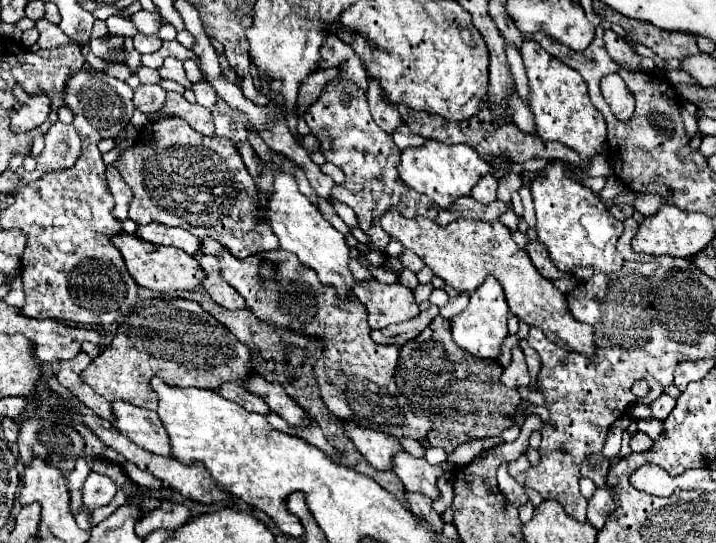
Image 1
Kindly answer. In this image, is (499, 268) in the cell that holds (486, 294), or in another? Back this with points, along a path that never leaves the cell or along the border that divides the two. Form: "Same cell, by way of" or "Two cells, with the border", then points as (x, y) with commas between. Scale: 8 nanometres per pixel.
Two cells, with the border (470, 294), (475, 292), (487, 277), (493, 276), (503, 288), (510, 315)

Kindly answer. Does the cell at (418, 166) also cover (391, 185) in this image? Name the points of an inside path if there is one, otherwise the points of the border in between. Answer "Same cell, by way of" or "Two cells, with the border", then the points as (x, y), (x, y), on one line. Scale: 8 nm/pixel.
Two cells, with the border (401, 151), (401, 162), (398, 168), (400, 178), (410, 188), (413, 188), (420, 194), (429, 196), (436, 203)

